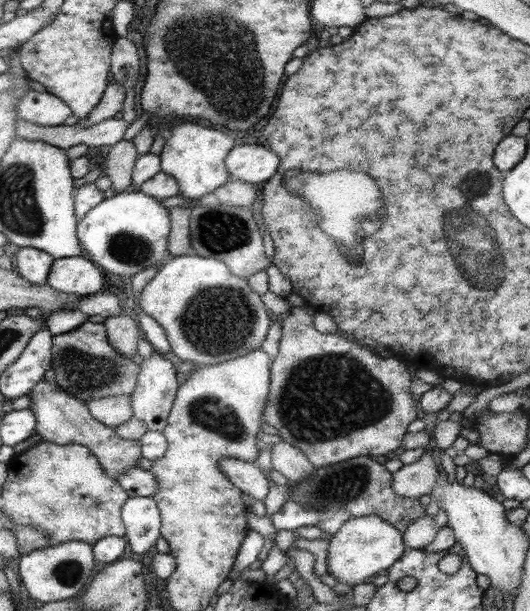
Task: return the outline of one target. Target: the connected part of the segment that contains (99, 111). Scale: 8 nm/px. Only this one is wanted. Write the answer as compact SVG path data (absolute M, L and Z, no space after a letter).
M108 83L102 100L89 112L84 119L79 119L76 124L79 126L95 126L104 120L113 118L119 111L122 111L126 98L126 89L117 83Z

